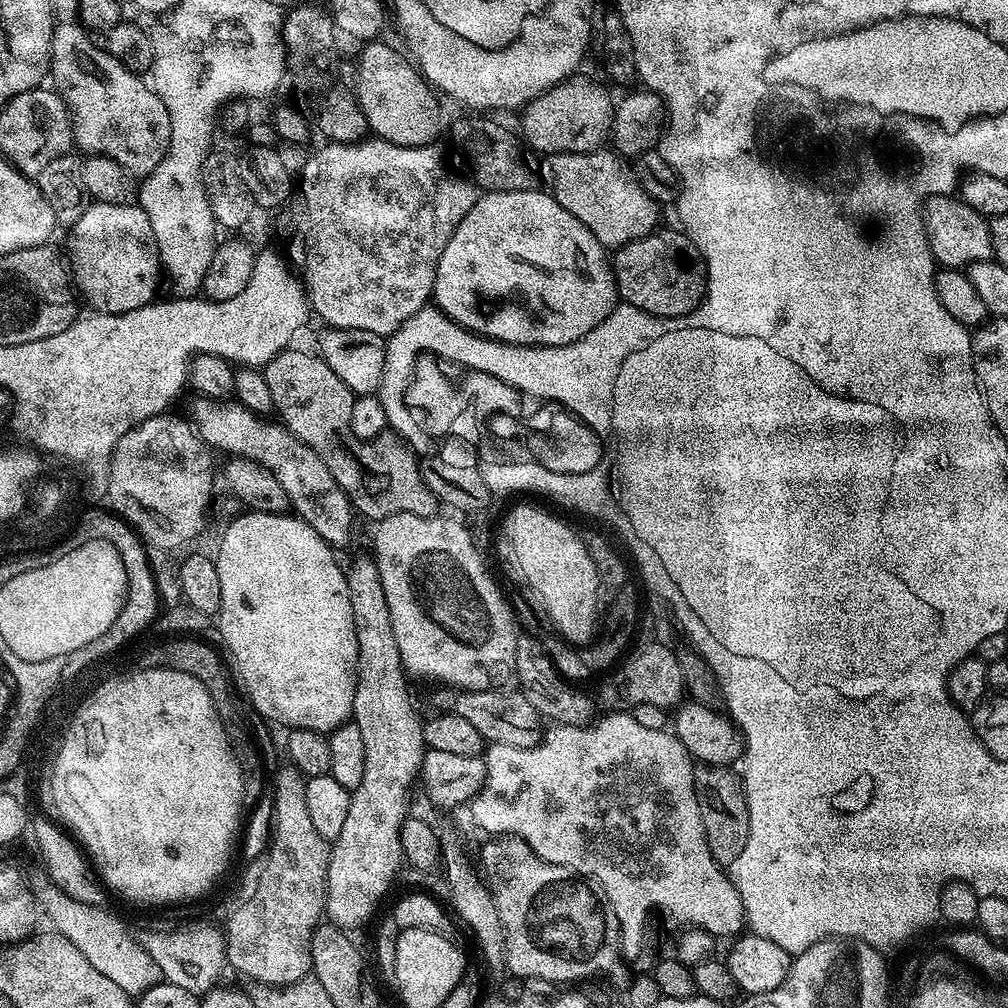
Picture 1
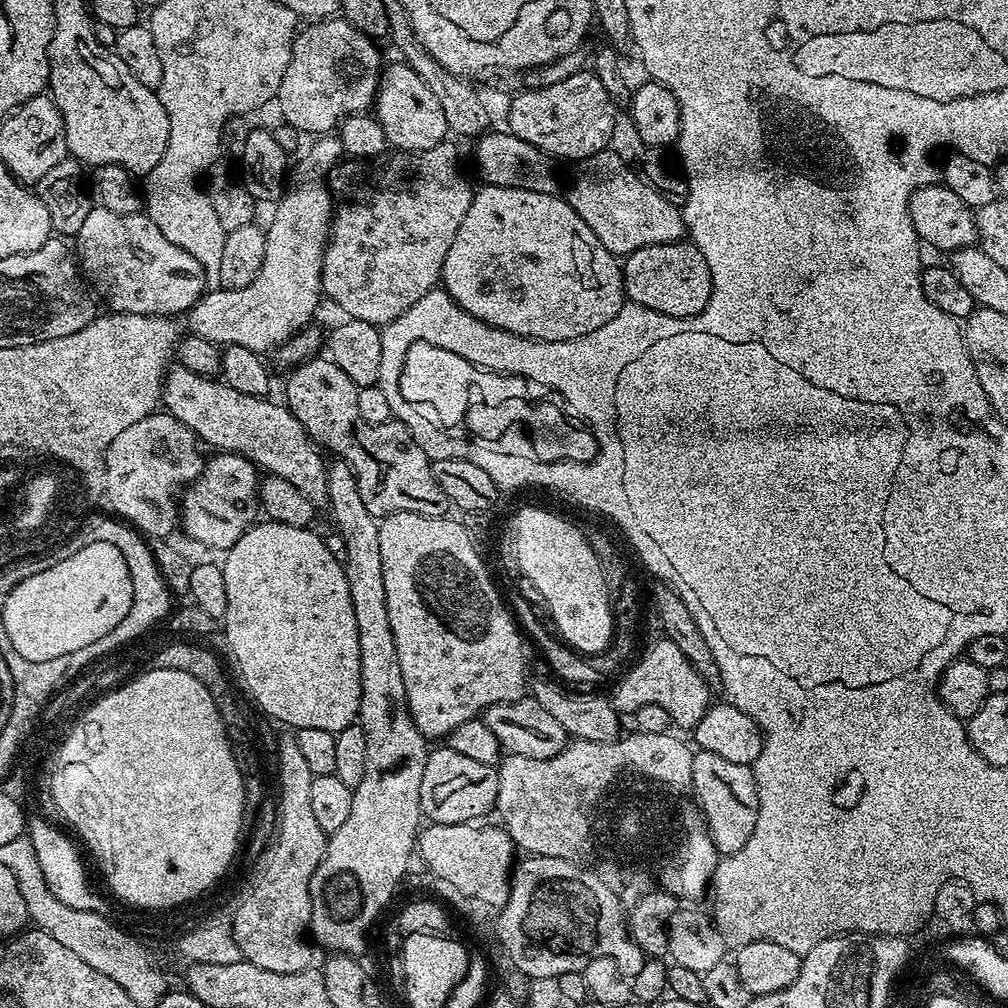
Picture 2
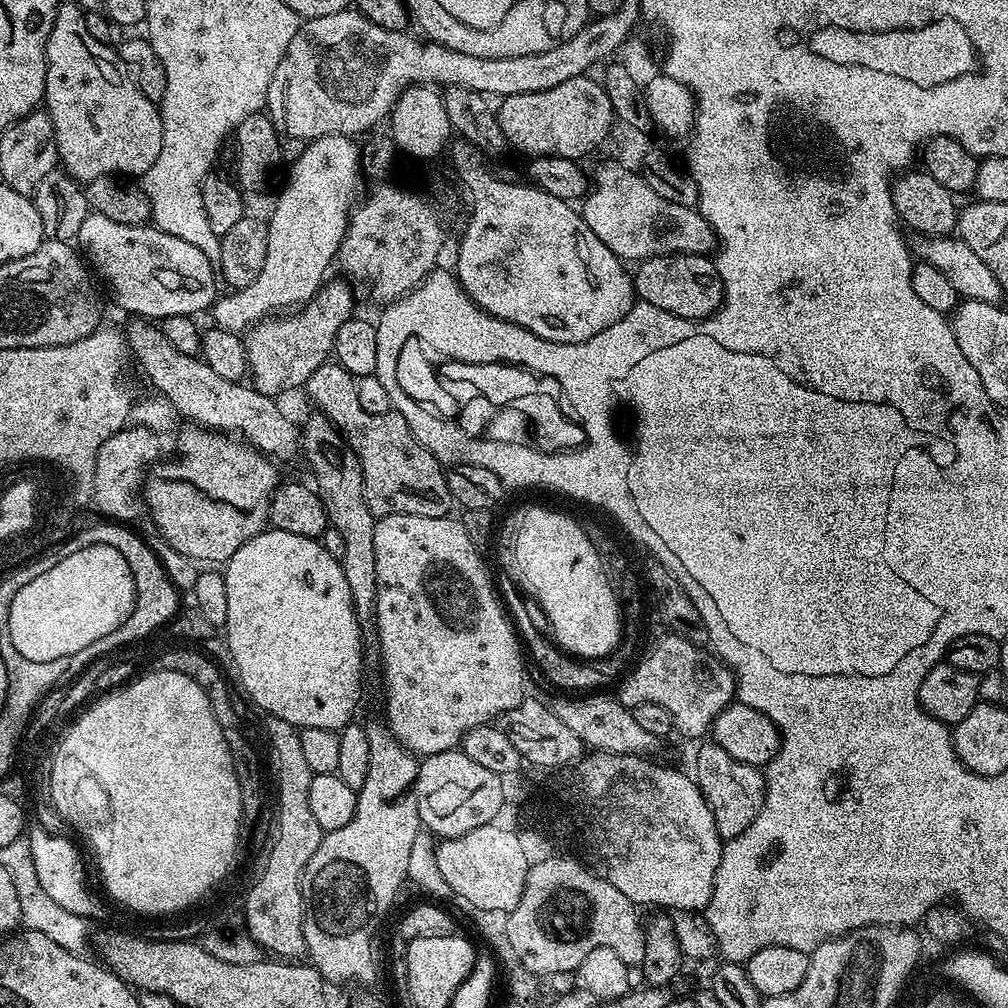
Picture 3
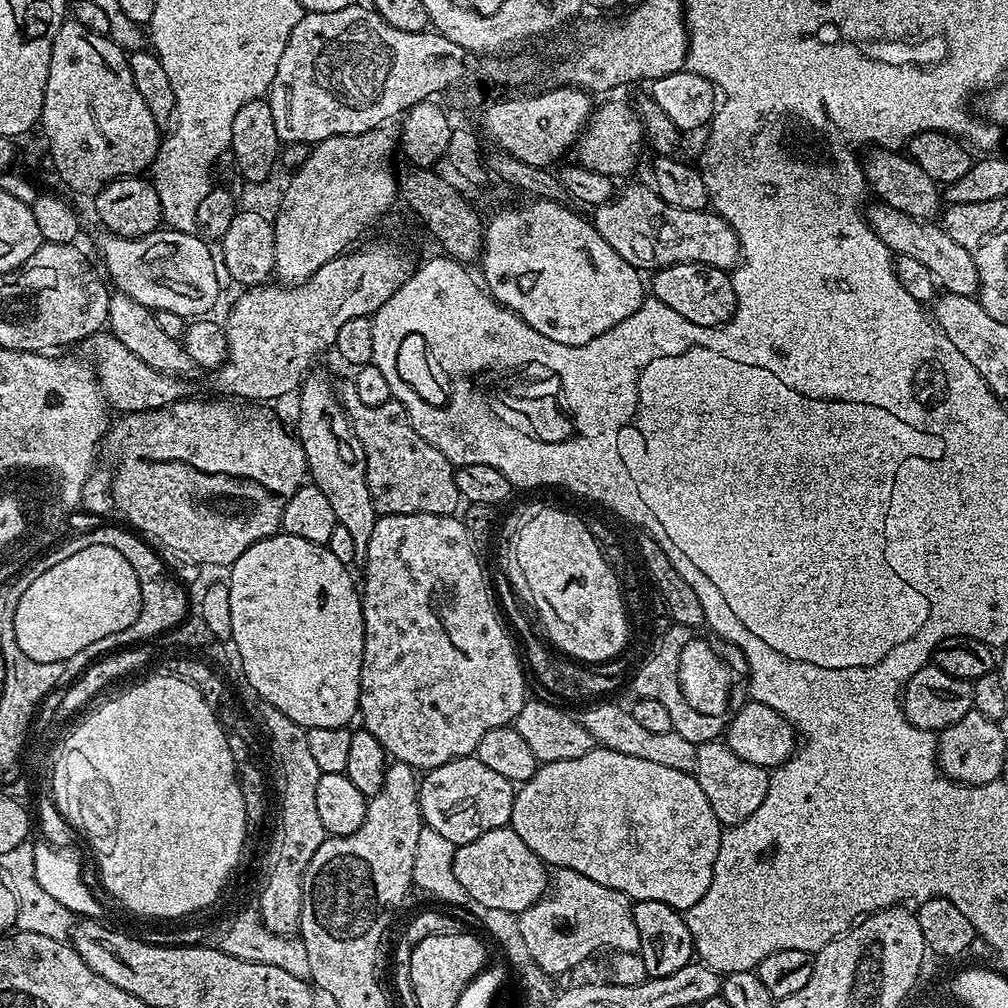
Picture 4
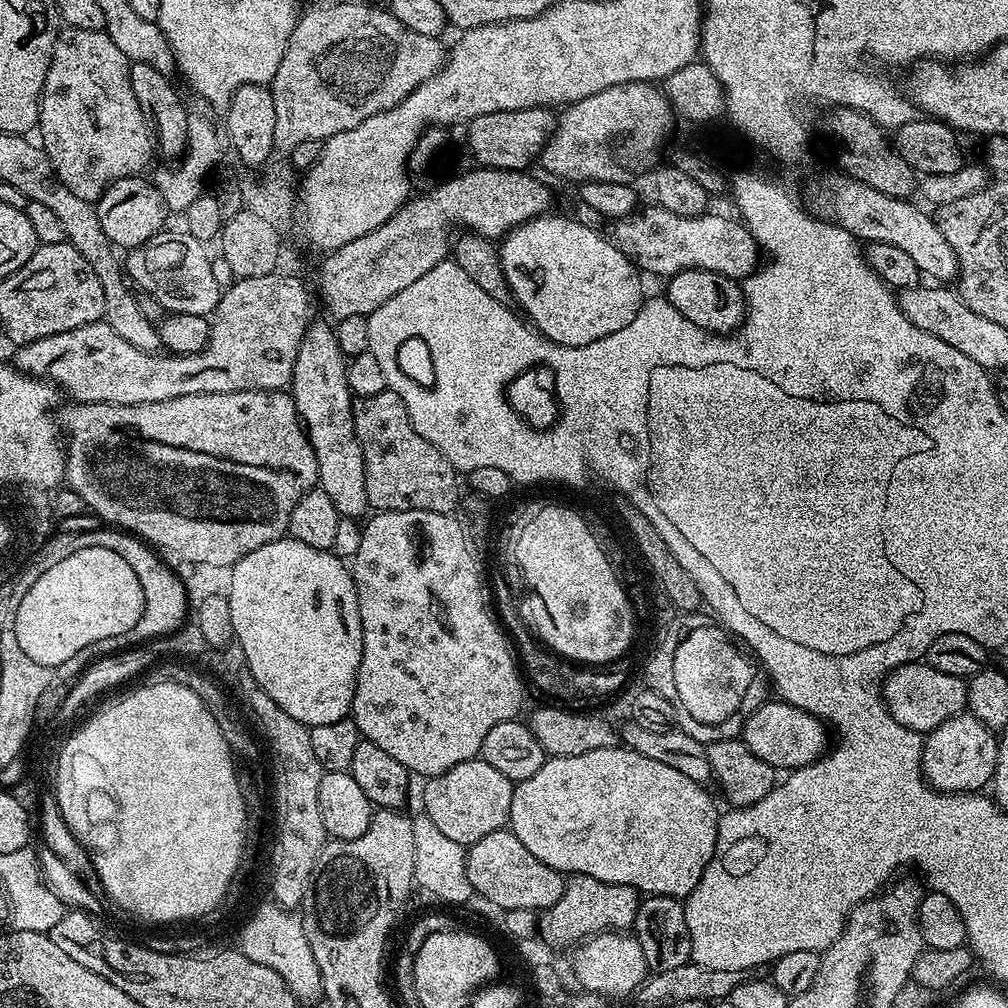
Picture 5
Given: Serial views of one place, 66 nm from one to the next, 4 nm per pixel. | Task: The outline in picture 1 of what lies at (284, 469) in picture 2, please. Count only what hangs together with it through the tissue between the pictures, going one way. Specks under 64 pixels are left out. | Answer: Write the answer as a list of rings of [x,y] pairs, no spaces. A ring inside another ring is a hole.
[[[196,398],[193,402],[191,419],[205,444],[217,453],[229,452],[229,457],[253,460],[269,468],[274,478],[282,482],[282,490],[286,490],[291,511],[295,515],[309,524],[327,544],[339,546],[346,543],[354,509],[347,494],[332,477],[326,462],[322,462],[322,458],[285,428],[283,423],[254,413],[239,402],[228,403],[223,399],[207,398]]]

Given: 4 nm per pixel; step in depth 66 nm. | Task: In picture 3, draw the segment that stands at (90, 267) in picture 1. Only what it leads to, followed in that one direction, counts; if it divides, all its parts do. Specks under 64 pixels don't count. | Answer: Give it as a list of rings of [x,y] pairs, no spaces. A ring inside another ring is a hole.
[[[90,212],[82,222],[76,242],[85,255],[89,254],[89,263],[94,264],[115,302],[130,312],[129,315],[147,320],[161,320],[172,315],[196,316],[198,312],[205,313],[215,303],[218,291],[213,263],[196,246],[176,238],[171,231],[152,224],[118,223],[100,213]]]

